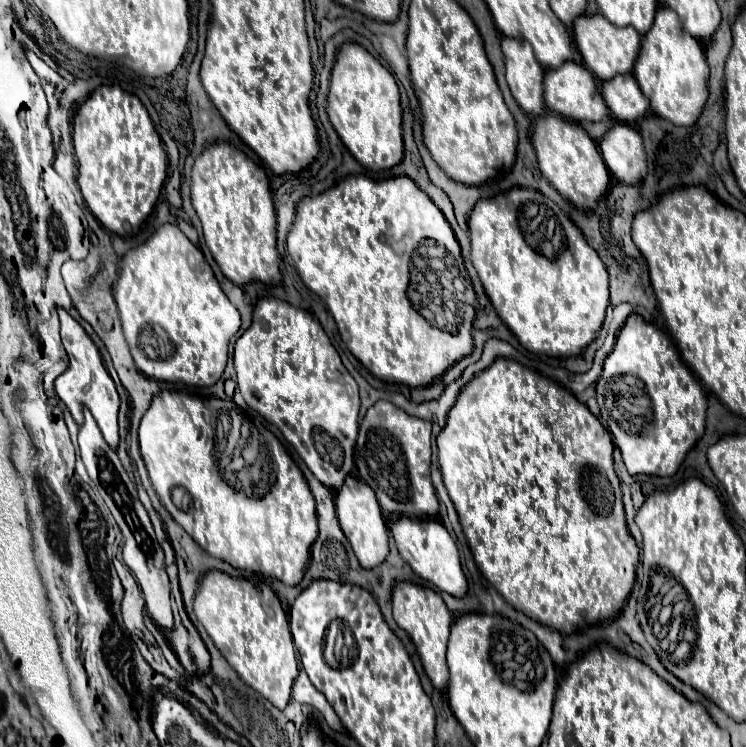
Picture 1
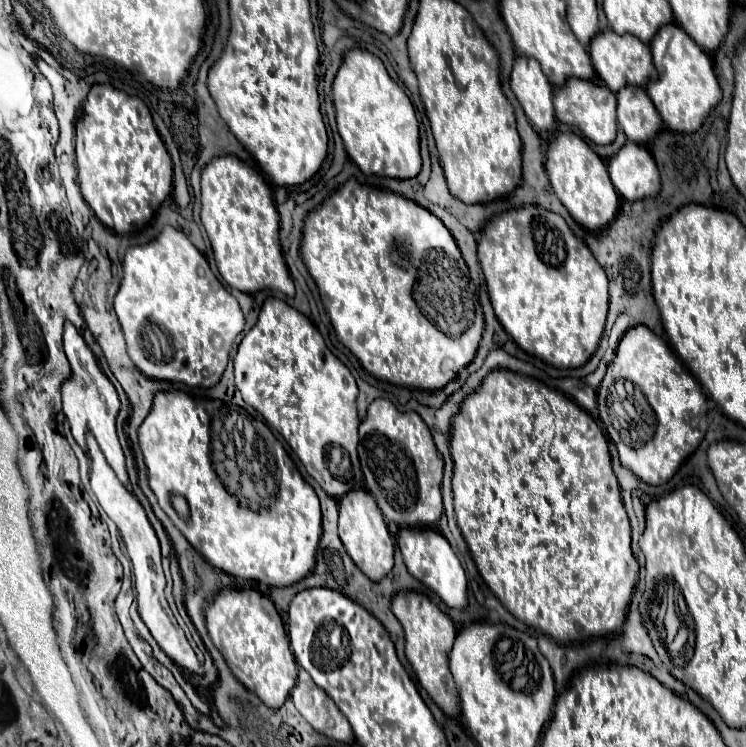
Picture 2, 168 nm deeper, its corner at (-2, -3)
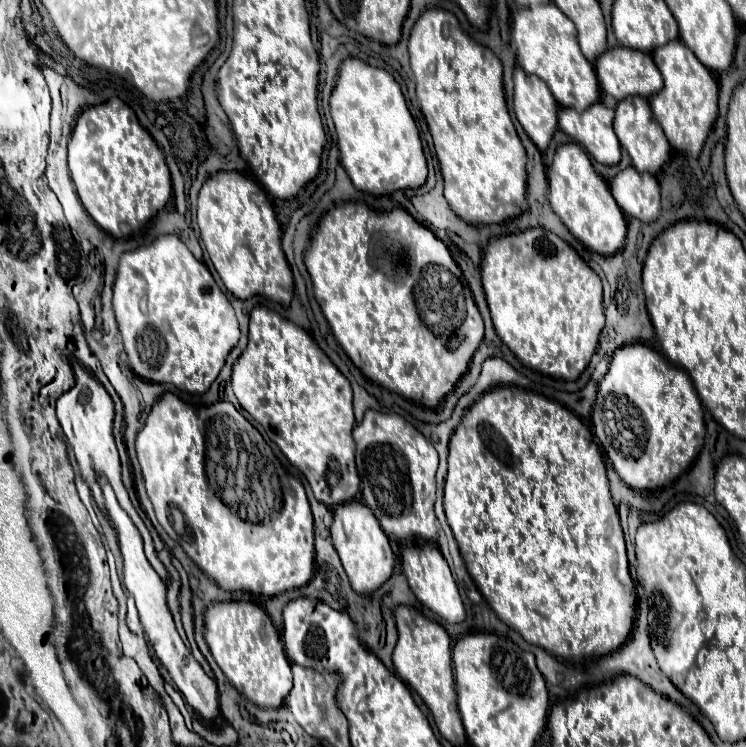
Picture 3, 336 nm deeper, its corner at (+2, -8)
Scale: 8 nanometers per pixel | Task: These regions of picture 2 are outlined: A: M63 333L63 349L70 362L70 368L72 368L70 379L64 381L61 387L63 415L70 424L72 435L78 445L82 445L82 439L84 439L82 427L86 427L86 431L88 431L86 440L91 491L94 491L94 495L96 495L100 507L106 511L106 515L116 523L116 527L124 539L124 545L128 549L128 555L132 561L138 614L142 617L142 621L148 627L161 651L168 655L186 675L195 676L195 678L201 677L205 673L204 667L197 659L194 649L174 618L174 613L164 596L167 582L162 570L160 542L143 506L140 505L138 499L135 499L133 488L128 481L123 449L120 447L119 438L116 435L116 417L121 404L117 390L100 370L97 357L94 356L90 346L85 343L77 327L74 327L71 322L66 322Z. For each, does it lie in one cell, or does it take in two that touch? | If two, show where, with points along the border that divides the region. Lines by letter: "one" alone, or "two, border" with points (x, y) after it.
A: two, border (88, 432), (97, 442), (107, 464), (118, 480), (132, 493)

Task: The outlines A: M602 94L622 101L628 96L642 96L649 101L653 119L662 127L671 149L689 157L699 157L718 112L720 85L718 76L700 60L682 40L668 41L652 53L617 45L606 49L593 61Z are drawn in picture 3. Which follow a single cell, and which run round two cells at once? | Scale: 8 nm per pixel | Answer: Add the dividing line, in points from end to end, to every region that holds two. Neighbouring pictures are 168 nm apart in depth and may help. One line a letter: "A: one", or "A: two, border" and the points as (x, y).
A: two, border (651, 53), (652, 62), (659, 72), (662, 84), (659, 90), (648, 99)

